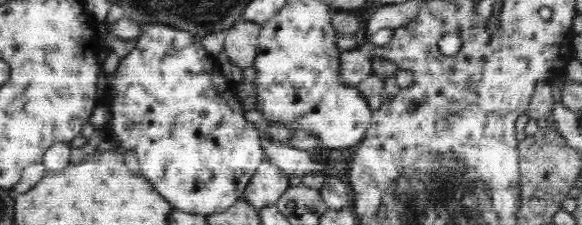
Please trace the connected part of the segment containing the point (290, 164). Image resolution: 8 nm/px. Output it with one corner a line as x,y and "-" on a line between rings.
260,132
261,145
265,157
272,165
289,175
311,175
311,171
325,169
321,163
311,161
309,152
271,141
264,132

